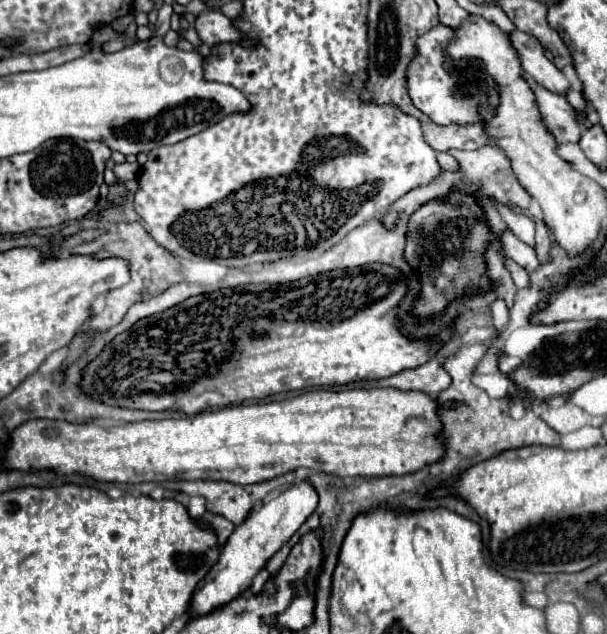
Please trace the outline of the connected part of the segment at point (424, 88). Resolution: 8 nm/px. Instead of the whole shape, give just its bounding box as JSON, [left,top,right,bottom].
[406,24,500,124]

